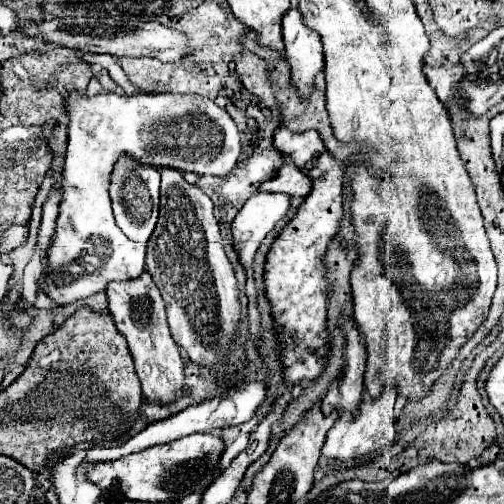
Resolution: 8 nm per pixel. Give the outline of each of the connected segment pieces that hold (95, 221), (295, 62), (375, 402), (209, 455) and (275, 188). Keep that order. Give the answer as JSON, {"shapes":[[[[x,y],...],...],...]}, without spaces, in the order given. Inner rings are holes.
{"shapes":[[[[70,93],[70,139],[62,171],[62,201],[56,231],[50,239],[48,269],[40,279],[40,291],[64,307],[82,301],[110,281],[138,277],[144,267],[146,245],[130,241],[114,221],[110,205],[110,175],[114,161],[128,155],[154,169],[170,167],[196,175],[226,177],[240,155],[240,135],[230,115],[212,99],[200,95],[120,95],[96,97]]],[[[290,9],[282,21],[282,37],[286,59],[292,71],[292,85],[302,99],[308,99],[316,87],[318,73],[324,71],[322,43],[316,31],[308,29],[298,9]]],[[[390,385],[384,387],[382,395],[378,399],[364,399],[362,405],[358,405],[358,417],[340,417],[332,429],[328,431],[322,457],[324,459],[356,459],[370,451],[388,447],[394,441],[394,403],[398,397],[398,387]]],[[[192,433],[166,445],[154,445],[150,449],[130,453],[116,461],[100,461],[88,465],[88,481],[102,491],[122,491],[130,501],[174,501],[190,495],[192,491],[206,489],[220,473],[218,461],[224,451],[224,441],[210,433]]],[[[286,163],[270,181],[264,181],[258,191],[286,193],[290,197],[306,197],[310,193],[310,179],[292,163]]]]}

